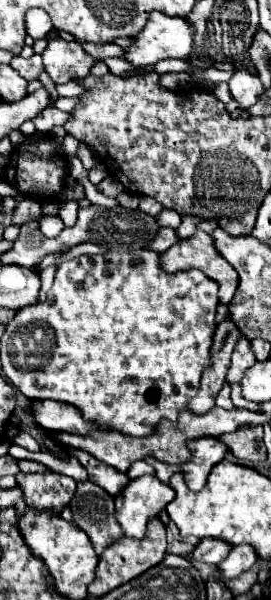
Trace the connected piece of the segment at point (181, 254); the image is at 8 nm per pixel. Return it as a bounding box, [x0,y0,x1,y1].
[161,231,239,303]

